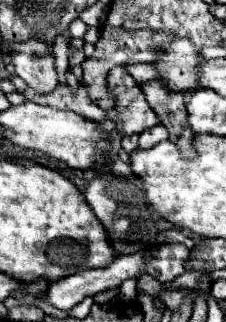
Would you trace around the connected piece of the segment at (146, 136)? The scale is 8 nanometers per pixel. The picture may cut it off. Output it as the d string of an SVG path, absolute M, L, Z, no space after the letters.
M162 125L150 127L144 133L140 133L140 141L138 141L138 149L150 149L154 145L158 145L160 141L168 139L168 131L162 129Z

